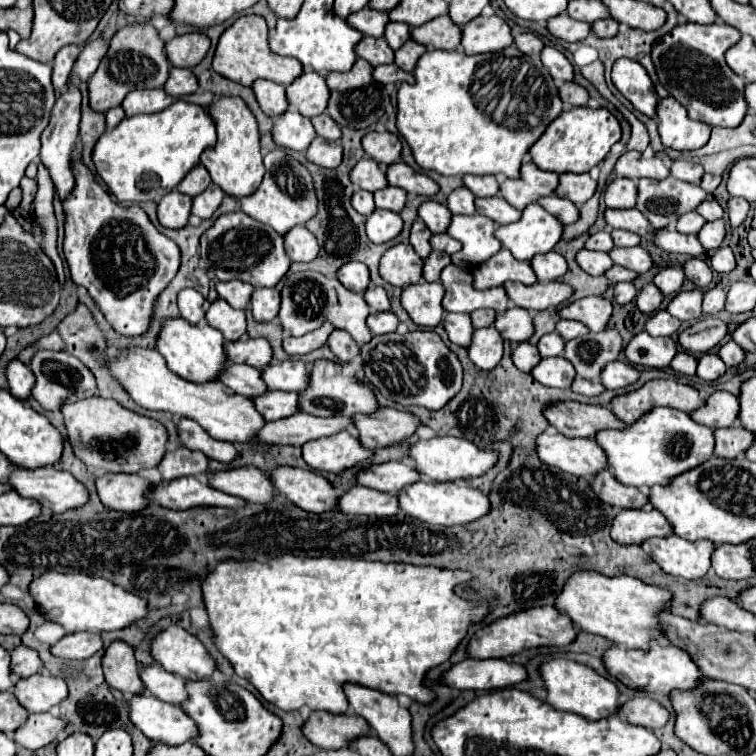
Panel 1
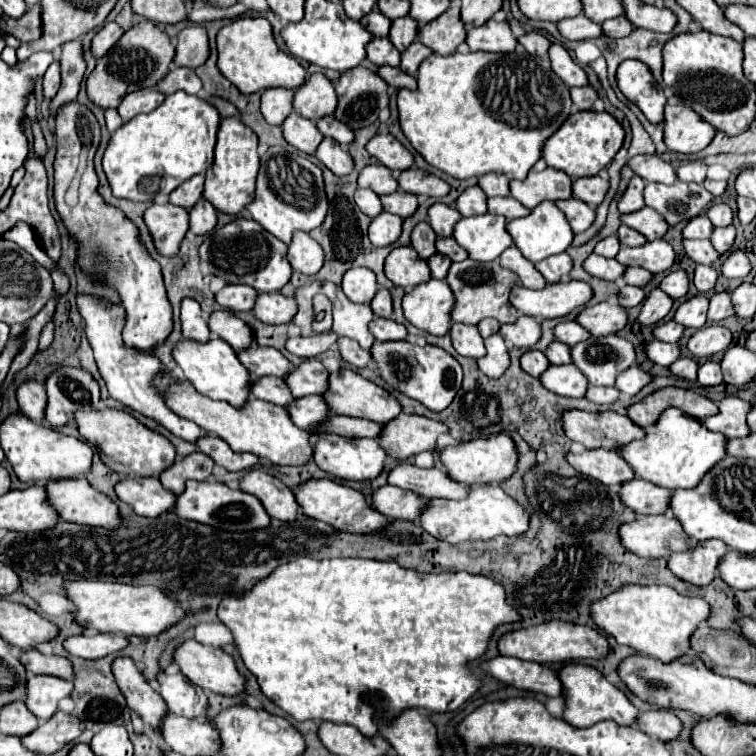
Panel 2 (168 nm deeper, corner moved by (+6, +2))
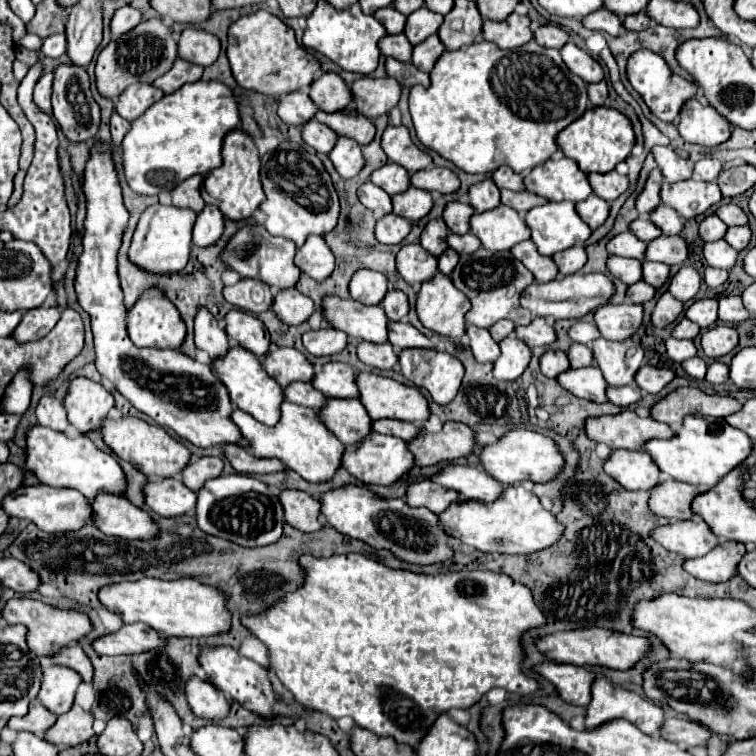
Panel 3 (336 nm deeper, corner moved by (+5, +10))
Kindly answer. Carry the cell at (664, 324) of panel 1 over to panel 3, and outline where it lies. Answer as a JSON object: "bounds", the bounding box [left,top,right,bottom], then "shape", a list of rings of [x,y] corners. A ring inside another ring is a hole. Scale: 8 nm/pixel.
{"bounds":[672,318,700,340],"shape":[[[682,318],[682,320],[678,320],[672,326],[672,336],[674,338],[688,338],[688,340],[692,340],[698,332],[700,332],[700,326],[694,324],[694,322],[690,322],[688,318]]]}

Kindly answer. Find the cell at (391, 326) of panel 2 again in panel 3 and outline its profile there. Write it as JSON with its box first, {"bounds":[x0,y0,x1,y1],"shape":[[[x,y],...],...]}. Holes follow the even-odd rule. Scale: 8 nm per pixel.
{"bounds":[388,322,434,350],"shape":[[[390,322],[388,324],[388,342],[394,346],[394,350],[402,348],[434,348],[434,344],[412,324],[408,322]]]}

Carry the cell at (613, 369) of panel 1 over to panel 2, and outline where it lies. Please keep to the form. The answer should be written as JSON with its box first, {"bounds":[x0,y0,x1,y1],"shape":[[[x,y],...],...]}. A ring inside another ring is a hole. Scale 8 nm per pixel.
{"bounds":[617,368,653,396],"shape":[[[629,368],[629,370],[625,370],[619,378],[617,378],[617,388],[621,390],[621,392],[625,392],[625,394],[629,394],[629,396],[635,396],[635,394],[639,394],[649,382],[653,380],[653,376],[651,374],[647,374],[647,372],[643,372],[641,368]]]}

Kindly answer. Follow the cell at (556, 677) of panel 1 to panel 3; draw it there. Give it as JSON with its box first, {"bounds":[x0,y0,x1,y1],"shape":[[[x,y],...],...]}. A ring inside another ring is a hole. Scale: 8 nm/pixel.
{"bounds":[584,676,664,736],"shape":[[[596,676],[594,688],[592,688],[592,700],[586,706],[584,724],[586,724],[586,728],[596,728],[596,726],[600,726],[600,724],[604,724],[612,718],[624,718],[624,720],[632,722],[636,728],[640,728],[644,734],[656,736],[656,734],[660,734],[660,728],[662,728],[662,722],[664,722],[664,710],[658,704],[654,704],[652,700],[638,696],[636,692],[614,686],[606,676]]]}

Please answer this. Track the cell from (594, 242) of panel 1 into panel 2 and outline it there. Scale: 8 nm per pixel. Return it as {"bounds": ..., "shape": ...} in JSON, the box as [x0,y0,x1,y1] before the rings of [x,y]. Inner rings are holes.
{"bounds":[595,236,621,258],"shape":[[[609,236],[605,240],[601,240],[597,246],[595,246],[595,254],[603,256],[603,258],[615,258],[617,252],[621,248],[621,242],[617,236]]]}

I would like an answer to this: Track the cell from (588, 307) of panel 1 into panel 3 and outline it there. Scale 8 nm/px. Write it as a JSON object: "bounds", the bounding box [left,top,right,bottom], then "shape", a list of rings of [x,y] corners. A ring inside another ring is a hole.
{"bounds":[594,304,642,340],"shape":[[[606,304],[594,312],[594,322],[606,340],[626,340],[642,324],[642,306]]]}

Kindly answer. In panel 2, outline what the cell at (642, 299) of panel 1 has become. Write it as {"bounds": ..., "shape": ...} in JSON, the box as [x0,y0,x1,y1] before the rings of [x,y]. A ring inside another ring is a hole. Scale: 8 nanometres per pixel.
{"bounds":[639,288,673,326],"shape":[[[653,288],[651,294],[645,298],[641,314],[639,314],[639,322],[645,326],[653,326],[663,322],[663,318],[671,312],[673,300],[659,288]]]}

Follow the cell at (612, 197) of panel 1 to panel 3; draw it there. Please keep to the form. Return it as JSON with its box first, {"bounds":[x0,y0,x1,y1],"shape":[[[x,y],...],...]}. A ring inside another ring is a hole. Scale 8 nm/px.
{"bounds":[636,168,662,216],"shape":[[[654,168],[644,184],[644,190],[638,194],[636,198],[636,210],[640,212],[640,216],[646,216],[648,212],[652,212],[658,202],[660,202],[660,186],[662,186],[662,172],[658,168]]]}

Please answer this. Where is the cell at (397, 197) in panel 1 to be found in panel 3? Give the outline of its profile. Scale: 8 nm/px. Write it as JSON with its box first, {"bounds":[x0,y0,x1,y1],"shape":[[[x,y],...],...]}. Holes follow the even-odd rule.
{"bounds":[392,186,432,222],"shape":[[[410,186],[406,192],[394,194],[392,204],[394,204],[394,214],[414,222],[414,220],[424,218],[430,212],[432,196],[428,190],[420,190],[420,188]]]}

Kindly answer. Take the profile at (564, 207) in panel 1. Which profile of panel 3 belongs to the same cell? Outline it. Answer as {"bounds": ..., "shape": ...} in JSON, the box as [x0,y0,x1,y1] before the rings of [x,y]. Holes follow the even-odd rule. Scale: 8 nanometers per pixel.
{"bounds":[576,194,610,230],"shape":[[[590,194],[588,200],[582,200],[582,202],[576,204],[578,216],[580,216],[586,224],[590,224],[592,230],[596,230],[596,228],[606,220],[608,210],[610,210],[610,204],[608,204],[606,200],[602,200],[602,198],[598,198],[596,194]]]}

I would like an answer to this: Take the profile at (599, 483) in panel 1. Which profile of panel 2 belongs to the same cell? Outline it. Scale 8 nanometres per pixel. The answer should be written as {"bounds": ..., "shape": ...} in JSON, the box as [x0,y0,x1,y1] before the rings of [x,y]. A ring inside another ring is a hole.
{"bounds":[619,478,671,516],"shape":[[[635,478],[629,484],[623,484],[619,490],[621,502],[625,506],[633,508],[637,514],[649,516],[649,514],[663,514],[669,508],[671,502],[671,490],[659,488],[643,478]]]}

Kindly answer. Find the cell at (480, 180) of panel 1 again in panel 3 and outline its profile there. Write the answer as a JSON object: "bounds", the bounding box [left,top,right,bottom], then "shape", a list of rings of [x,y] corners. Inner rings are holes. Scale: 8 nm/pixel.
{"bounds":[492,166,524,190],"shape":[[[502,166],[496,172],[492,172],[492,180],[494,184],[498,184],[498,188],[508,188],[508,190],[524,190],[522,184],[522,176],[516,174],[514,170]]]}

